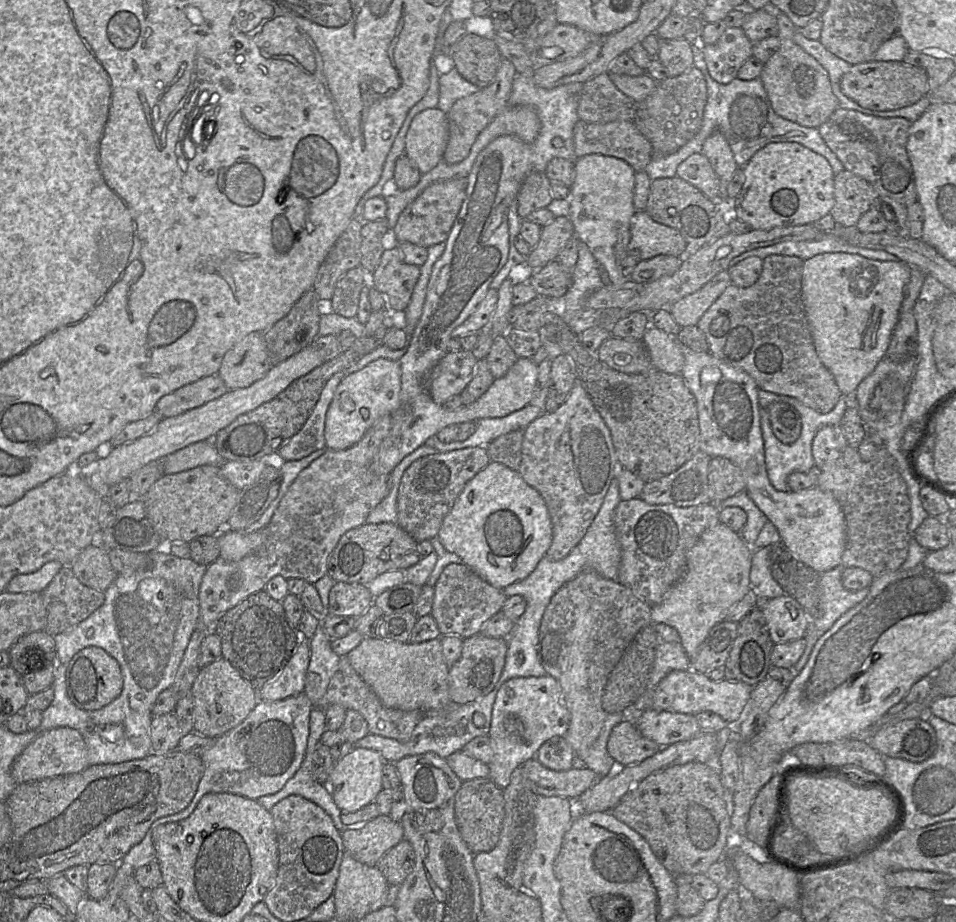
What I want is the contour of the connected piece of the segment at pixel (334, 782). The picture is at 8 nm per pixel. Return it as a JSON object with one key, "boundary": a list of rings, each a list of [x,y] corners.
{"boundary":[[[354,747],[340,758],[328,777],[328,787],[335,804],[341,811],[353,812],[369,803],[375,802],[382,786],[382,769],[385,760],[375,750]]]}

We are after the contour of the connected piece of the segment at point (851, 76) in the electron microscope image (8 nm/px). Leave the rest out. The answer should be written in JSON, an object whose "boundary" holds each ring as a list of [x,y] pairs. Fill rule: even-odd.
{"boundary":[[[873,61],[852,65],[844,74],[841,92],[859,106],[874,111],[890,111],[910,106],[929,93],[927,72],[904,61]]]}

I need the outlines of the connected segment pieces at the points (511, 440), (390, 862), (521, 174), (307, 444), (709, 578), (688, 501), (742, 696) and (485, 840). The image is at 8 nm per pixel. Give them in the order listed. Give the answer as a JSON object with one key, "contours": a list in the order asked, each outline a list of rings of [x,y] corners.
{"contours":[[[[524,430],[511,431],[494,439],[487,447],[490,461],[517,470],[522,461]]],[[[404,838],[389,849],[377,863],[389,885],[400,885],[412,871],[415,853],[411,844]]],[[[512,135],[499,136],[478,155],[468,177],[466,197],[446,239],[443,254],[432,267],[421,317],[411,332],[409,347],[399,360],[399,405],[391,414],[391,428],[374,456],[371,471],[391,474],[400,461],[444,427],[485,418],[504,417],[531,403],[538,378],[532,359],[519,357],[501,378],[470,405],[450,411],[436,404],[424,389],[424,379],[449,351],[452,331],[461,325],[485,298],[490,283],[509,255],[508,212],[522,182],[533,170],[532,144]]],[[[344,371],[334,374],[327,381],[319,400],[301,430],[279,449],[281,461],[300,460],[326,446],[324,436],[326,413],[337,386],[343,378]]],[[[717,521],[701,534],[687,552],[682,578],[668,590],[661,602],[651,605],[652,624],[666,624],[677,630],[691,667],[698,648],[711,629],[726,620],[730,610],[752,589],[752,553],[752,546],[744,541],[739,532]]],[[[699,450],[674,472],[646,482],[639,496],[651,505],[691,507],[710,504],[708,468],[711,457]]],[[[675,670],[665,676],[656,686],[653,697],[653,710],[697,715],[712,712],[720,716],[729,725],[736,725],[750,698],[751,686],[740,682],[722,680],[712,681],[706,674],[694,671]]],[[[489,776],[462,781],[455,796],[454,812],[459,832],[469,850],[474,854],[488,852],[499,841],[505,816],[503,789],[499,788]]]]}

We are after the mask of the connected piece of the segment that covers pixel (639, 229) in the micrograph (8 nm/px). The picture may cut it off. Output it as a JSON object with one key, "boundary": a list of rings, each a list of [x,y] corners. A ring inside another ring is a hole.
{"boundary":[[[641,210],[635,211],[630,220],[627,253],[638,260],[660,254],[684,257],[689,253],[689,246],[677,229],[655,222]]]}

